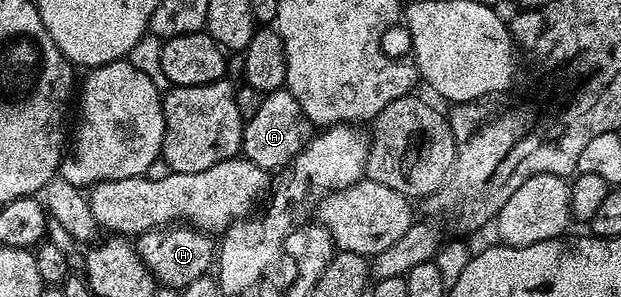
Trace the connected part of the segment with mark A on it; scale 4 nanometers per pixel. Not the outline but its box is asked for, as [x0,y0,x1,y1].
[240,90,314,170]

